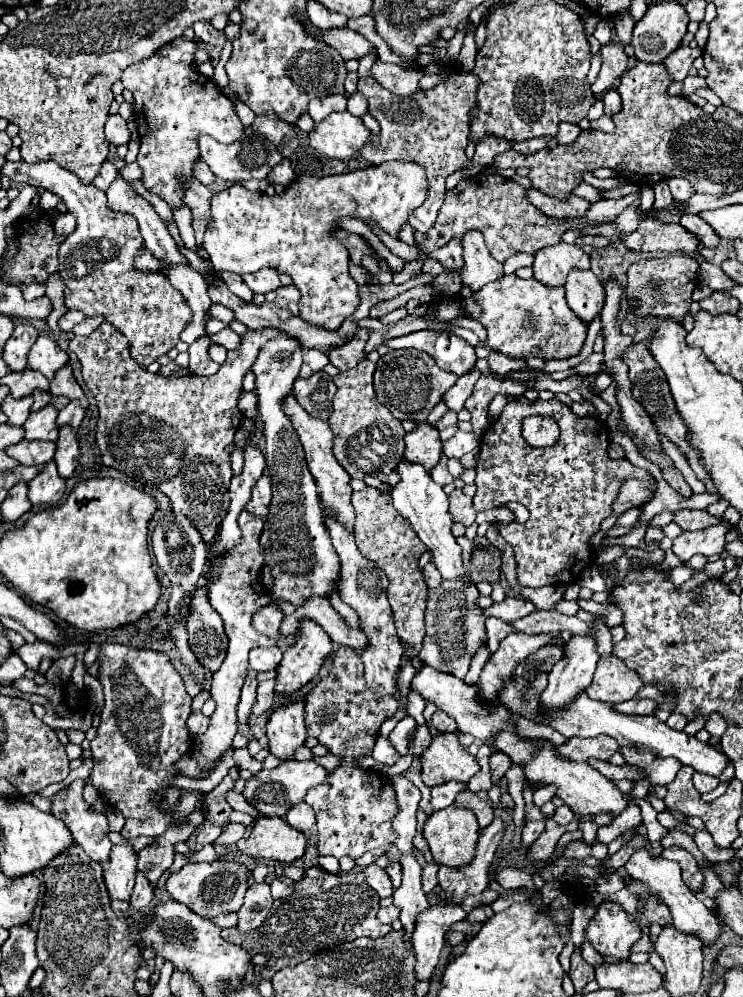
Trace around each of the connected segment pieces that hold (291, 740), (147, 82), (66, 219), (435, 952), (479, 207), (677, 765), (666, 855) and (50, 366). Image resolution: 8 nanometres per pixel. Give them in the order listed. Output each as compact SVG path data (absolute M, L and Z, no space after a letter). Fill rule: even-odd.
M293 701L289 705L277 707L269 721L267 721L267 737L269 737L269 751L279 759L291 759L295 749L303 745L307 731L305 731L305 703Z
M177 37L147 57L147 61L129 65L121 75L121 83L135 97L133 117L141 137L137 163L143 171L143 185L171 207L183 205L183 185L175 173L191 177L193 165L199 161L197 135L207 133L221 143L233 143L243 135L243 125L233 111L233 103L211 79L205 79L191 67L195 49L195 41Z
M65 213L61 219L55 221L55 229L57 233L63 233L63 235L69 235L75 231L75 215L73 213Z
M447 901L433 905L431 909L419 913L417 927L413 933L415 947L415 977L417 981L429 981L443 949L443 937L447 929L465 919L465 911L459 905L451 905Z
M489 173L487 177L465 179L451 191L447 191L443 207L439 211L437 223L427 231L427 239L419 245L423 253L431 253L451 239L461 239L463 233L477 229L485 237L485 245L497 261L507 261L515 253L535 255L541 247L561 243L563 233L567 231L565 219L551 219L543 213L533 213L533 205L527 201L527 191L511 179Z
M659 757L645 769L645 775L655 785L669 785L675 779L675 775L679 773L681 767L683 767L681 761L675 761L675 759L669 759L669 757L667 759Z
M667 847L663 849L661 853L663 859L671 859L671 861L677 861L681 865L681 871L683 871L683 881L687 883L689 889L693 889L693 893L701 891L703 887L703 873L695 861L695 857L691 853L687 853L685 849L679 849L679 847Z
M39 335L39 339L35 341L35 345L29 351L27 357L27 365L29 369L41 371L47 379L53 379L55 371L61 369L63 365L67 365L69 357L67 353L59 347L59 343L47 335Z

